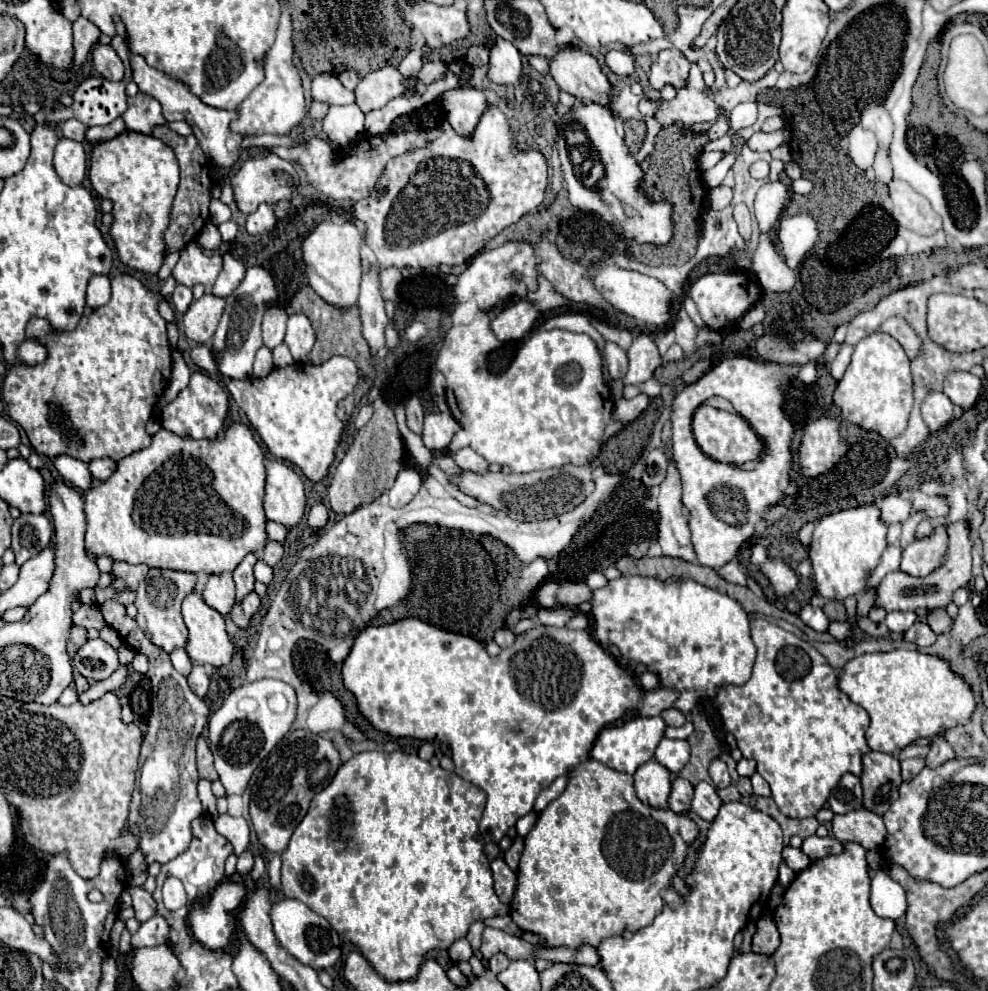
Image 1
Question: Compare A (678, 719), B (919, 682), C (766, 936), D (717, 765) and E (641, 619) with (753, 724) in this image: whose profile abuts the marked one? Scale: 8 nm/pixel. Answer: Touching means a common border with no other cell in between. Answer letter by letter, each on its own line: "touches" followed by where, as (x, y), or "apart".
A: apart
B: touches (859, 706)
C: apart
D: apart
E: touches (753, 661)

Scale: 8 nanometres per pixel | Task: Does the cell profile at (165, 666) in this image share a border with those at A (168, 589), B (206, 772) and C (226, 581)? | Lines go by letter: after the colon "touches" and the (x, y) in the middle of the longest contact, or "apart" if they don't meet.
A: touches (148, 638)
B: touches (195, 757)
C: apart

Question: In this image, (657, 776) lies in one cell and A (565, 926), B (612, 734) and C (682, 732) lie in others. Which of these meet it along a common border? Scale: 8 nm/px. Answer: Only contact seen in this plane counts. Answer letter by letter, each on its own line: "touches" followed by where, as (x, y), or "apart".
A: touches (641, 800)
B: touches (643, 764)
C: apart

